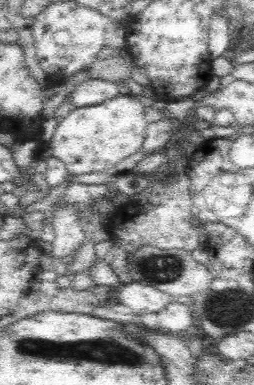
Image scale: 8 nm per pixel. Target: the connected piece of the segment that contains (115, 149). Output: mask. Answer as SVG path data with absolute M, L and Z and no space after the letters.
M119 95L98 105L74 108L58 121L48 143L52 157L66 165L68 173L84 175L108 171L116 162L142 148L147 129L143 99Z

